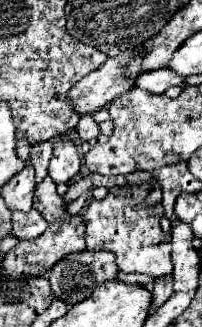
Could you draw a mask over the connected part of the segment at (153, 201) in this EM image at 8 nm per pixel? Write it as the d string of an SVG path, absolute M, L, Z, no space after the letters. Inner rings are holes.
M149 180L137 186L121 186L121 188L109 188L109 194L103 200L91 200L87 210L83 212L85 220L85 240L89 252L93 250L111 250L117 256L117 266L123 272L143 272L153 278L157 276L169 276L173 272L171 262L171 236L165 234L159 226L159 220L163 216L163 192L157 180Z

